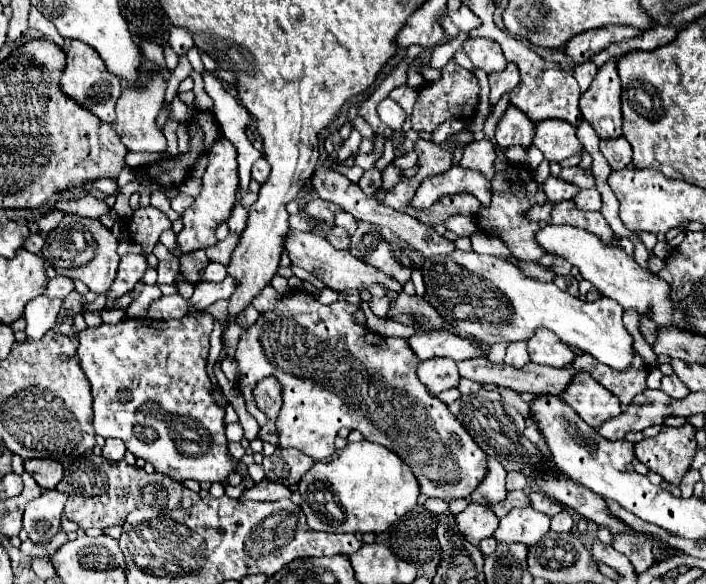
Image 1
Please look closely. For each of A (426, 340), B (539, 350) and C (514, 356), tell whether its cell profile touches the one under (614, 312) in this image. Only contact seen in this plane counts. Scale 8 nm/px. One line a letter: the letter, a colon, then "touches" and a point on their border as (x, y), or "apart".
A: touches (460, 333)
B: touches (556, 337)
C: touches (516, 340)

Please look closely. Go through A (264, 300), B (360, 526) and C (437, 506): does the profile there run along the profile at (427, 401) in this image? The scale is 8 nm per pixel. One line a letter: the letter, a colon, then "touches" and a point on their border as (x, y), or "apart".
A: touches (274, 306)
B: touches (400, 461)
C: touches (434, 497)

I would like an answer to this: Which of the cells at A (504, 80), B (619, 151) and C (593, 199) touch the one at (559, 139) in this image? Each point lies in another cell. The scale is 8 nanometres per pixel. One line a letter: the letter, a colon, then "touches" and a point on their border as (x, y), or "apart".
A: apart
B: apart
C: apart

